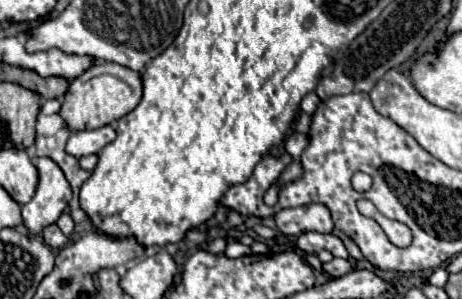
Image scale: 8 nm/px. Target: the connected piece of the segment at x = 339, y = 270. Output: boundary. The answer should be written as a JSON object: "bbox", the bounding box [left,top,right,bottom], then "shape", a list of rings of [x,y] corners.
{"bbox":[323,258,353,278],"shape":[[[333,258],[331,262],[323,264],[323,268],[333,276],[333,278],[339,278],[339,276],[345,276],[347,272],[353,270],[351,262],[349,260],[343,260],[343,258]]]}

